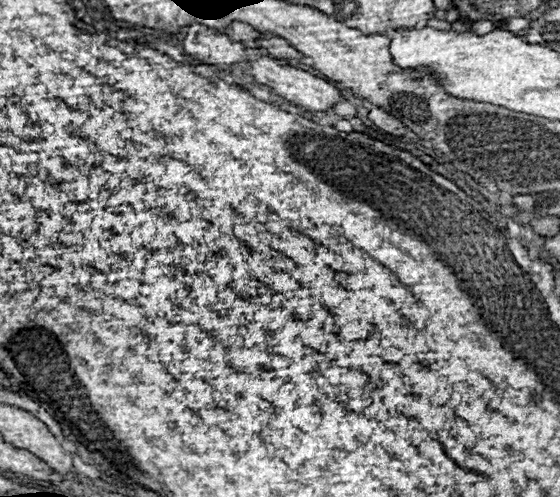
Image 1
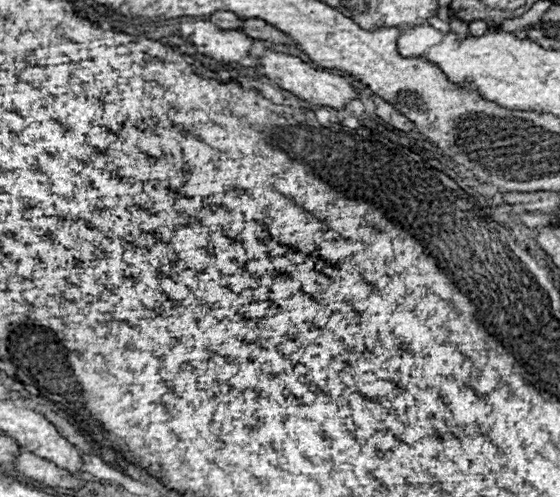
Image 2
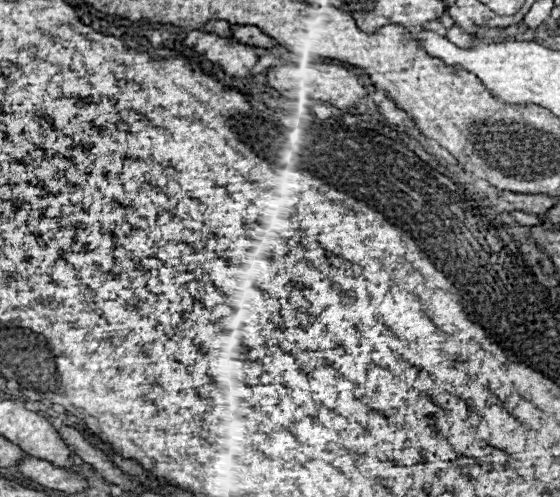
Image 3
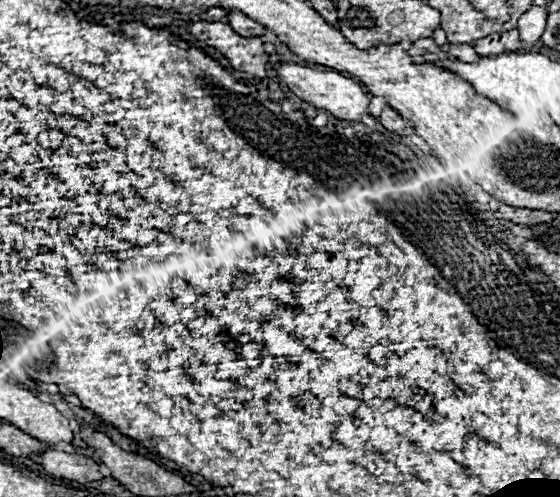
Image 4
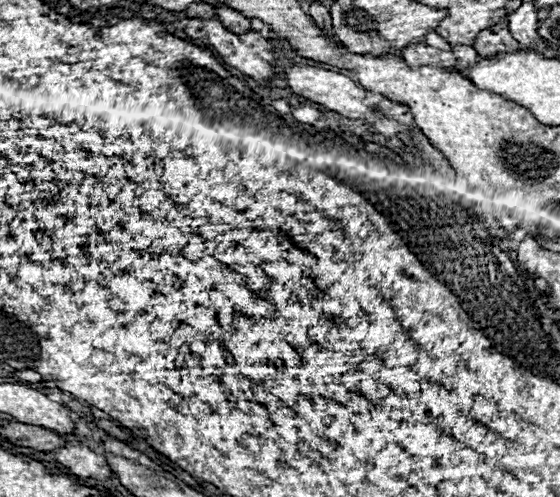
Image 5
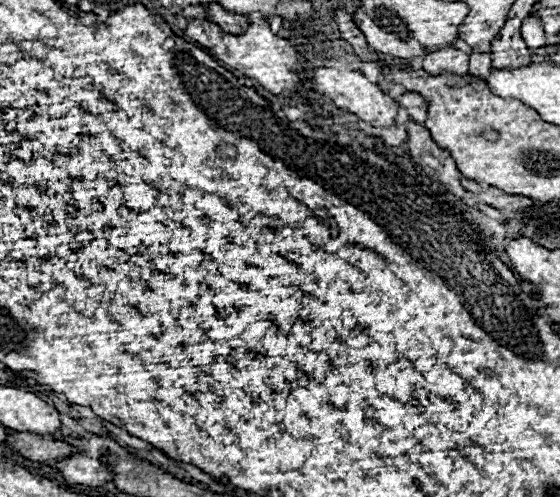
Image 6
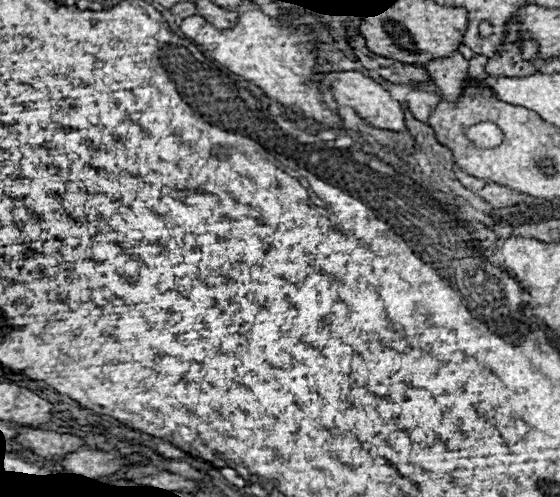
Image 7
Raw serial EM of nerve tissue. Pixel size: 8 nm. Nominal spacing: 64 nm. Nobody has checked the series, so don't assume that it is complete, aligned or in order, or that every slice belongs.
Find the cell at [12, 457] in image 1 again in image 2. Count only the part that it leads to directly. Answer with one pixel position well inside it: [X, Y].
[30, 465]

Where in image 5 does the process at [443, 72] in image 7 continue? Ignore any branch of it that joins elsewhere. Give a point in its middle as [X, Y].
[418, 55]

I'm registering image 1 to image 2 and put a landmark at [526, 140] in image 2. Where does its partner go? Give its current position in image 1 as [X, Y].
[531, 143]

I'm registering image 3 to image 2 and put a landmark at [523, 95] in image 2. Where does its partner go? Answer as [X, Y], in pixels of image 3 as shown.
[524, 95]

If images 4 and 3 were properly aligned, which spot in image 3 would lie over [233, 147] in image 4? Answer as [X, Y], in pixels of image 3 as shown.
[231, 153]

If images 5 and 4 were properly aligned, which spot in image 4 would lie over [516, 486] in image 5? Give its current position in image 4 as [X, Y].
[528, 473]

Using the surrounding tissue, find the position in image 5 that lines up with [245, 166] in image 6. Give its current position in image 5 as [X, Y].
[248, 164]

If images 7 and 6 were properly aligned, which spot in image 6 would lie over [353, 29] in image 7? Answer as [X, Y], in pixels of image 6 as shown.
[354, 26]

